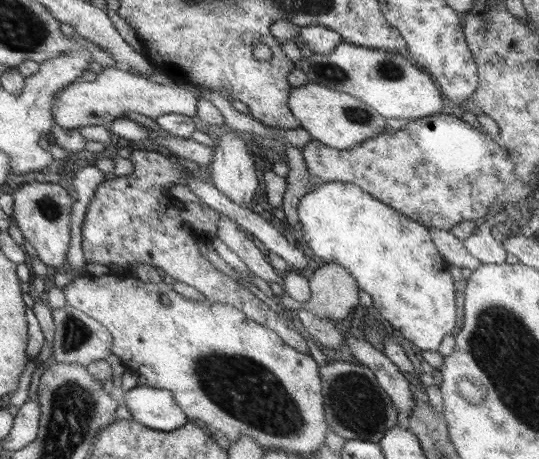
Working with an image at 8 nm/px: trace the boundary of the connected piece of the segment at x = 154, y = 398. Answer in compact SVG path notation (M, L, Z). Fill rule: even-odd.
M136 386L119 401L128 406L133 419L155 431L175 431L190 421L170 391Z

